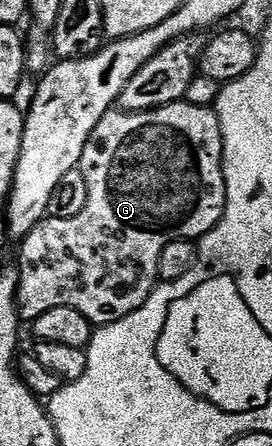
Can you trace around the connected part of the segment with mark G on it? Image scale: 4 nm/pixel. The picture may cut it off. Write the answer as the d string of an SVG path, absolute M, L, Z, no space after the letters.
M176 101L172 105L163 105L161 109L151 109L145 113L125 113L109 111L94 127L86 147L82 151L82 159L78 166L82 179L86 179L86 207L74 215L74 219L54 219L45 216L19 242L20 269L16 279L16 312L24 323L31 323L53 307L74 307L74 311L82 311L93 326L109 325L126 315L130 315L152 294L158 284L158 255L162 255L162 247L171 241L199 239L215 227L224 214L226 203L226 183L224 182L224 144L222 131L216 118L215 108L194 107L189 101Z

